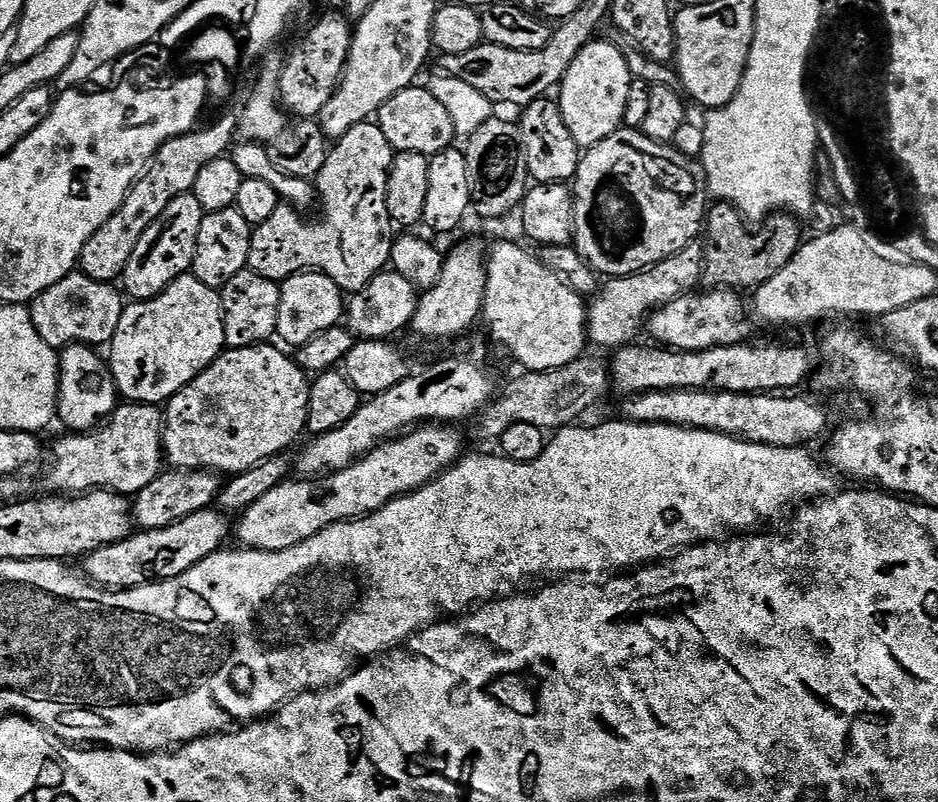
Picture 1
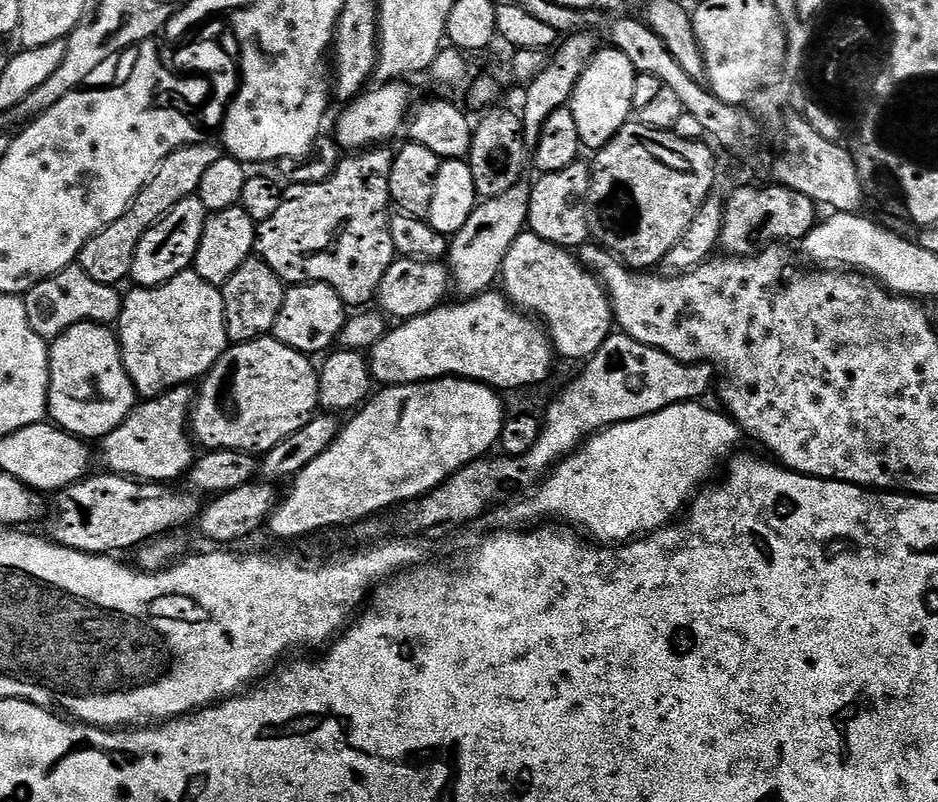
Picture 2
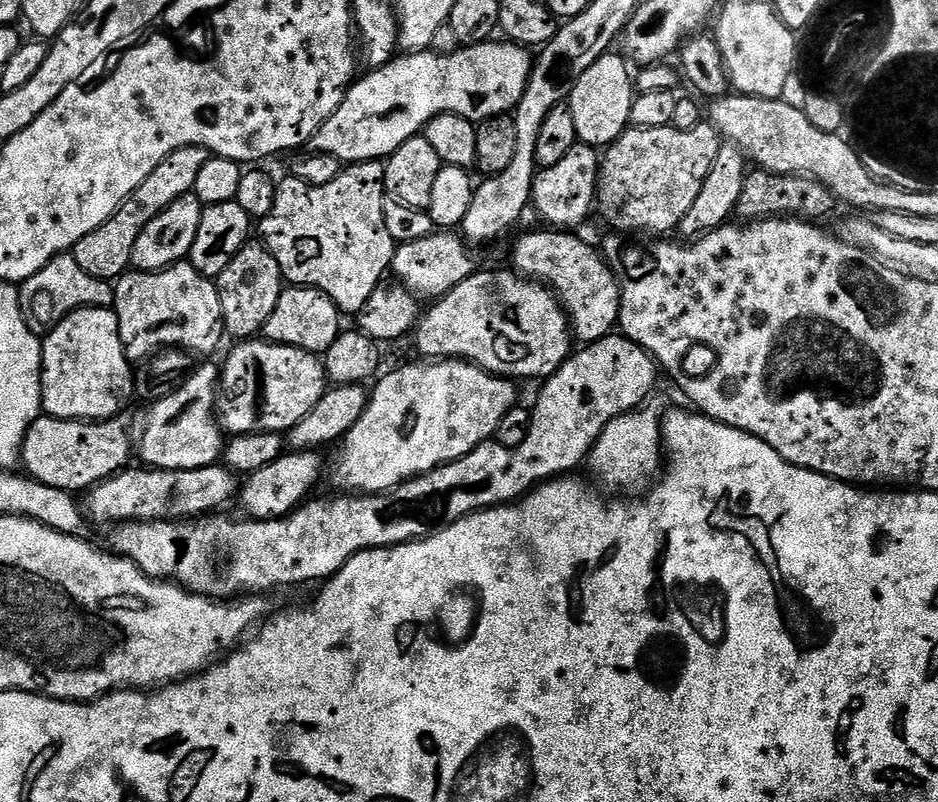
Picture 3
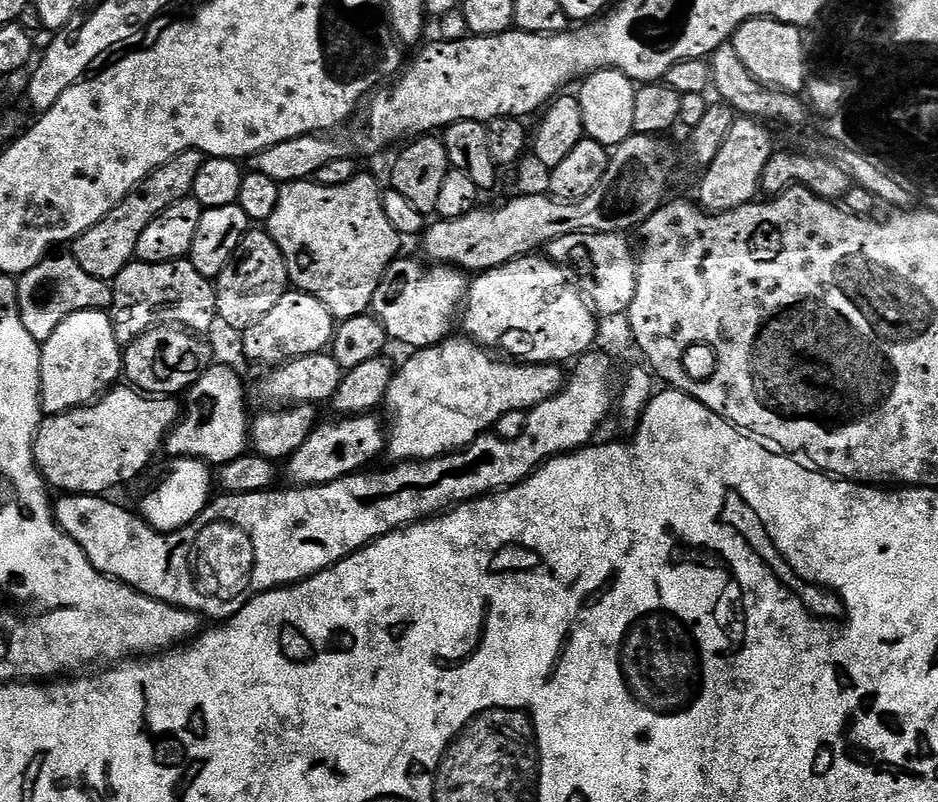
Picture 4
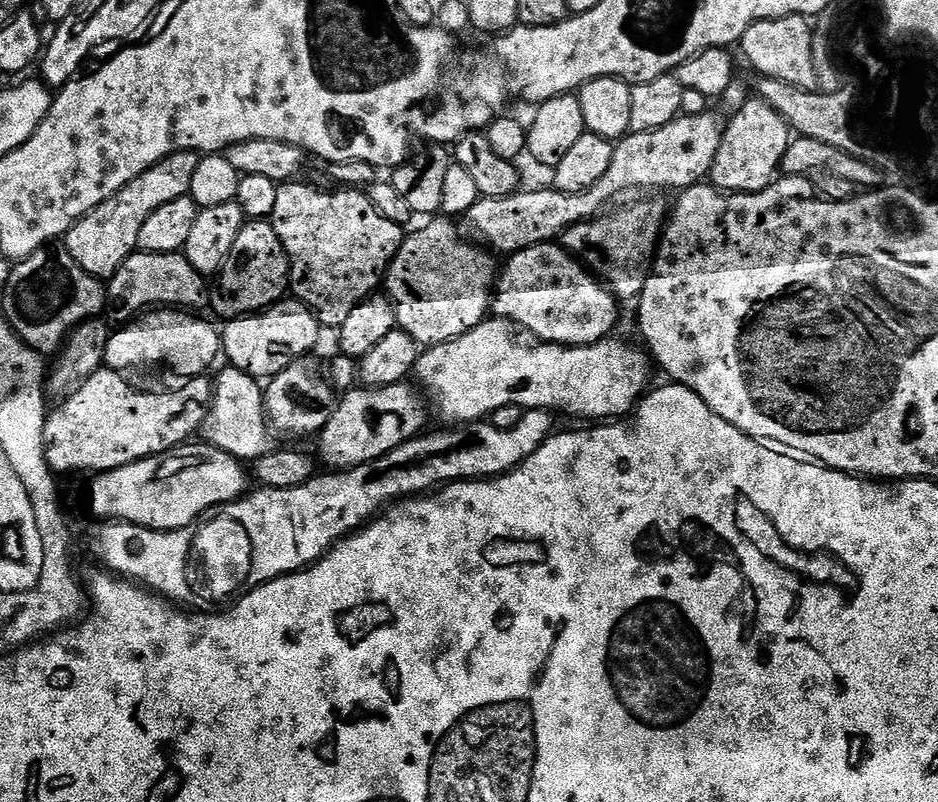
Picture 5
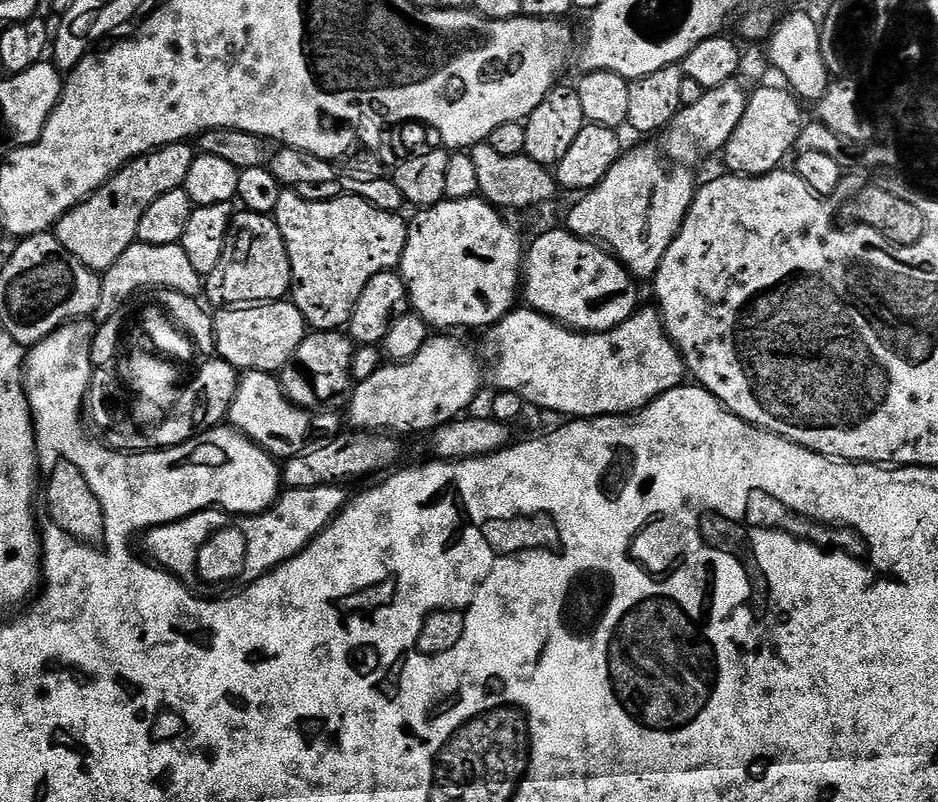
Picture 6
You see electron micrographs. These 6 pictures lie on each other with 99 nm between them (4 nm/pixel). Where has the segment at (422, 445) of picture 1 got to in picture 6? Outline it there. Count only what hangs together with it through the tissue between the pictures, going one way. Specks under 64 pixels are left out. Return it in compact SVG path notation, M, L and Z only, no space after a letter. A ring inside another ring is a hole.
M527 306L513 307L511 312L507 312L497 324L493 324L487 329L488 344L492 347L492 352L496 357L492 360L492 372L490 368L490 380L493 380L495 386L501 392L513 392L523 398L525 405L536 408L545 408L548 412L557 412L560 418L591 418L593 416L627 416L631 413L640 411L647 404L666 394L670 390L681 387L686 380L686 369L684 366L684 357L679 350L672 345L672 340L664 330L664 324L660 321L660 313L655 307L641 307L626 322L622 322L614 330L609 332L578 332L575 328L566 328L562 324L557 324L555 320L544 316L540 312Z

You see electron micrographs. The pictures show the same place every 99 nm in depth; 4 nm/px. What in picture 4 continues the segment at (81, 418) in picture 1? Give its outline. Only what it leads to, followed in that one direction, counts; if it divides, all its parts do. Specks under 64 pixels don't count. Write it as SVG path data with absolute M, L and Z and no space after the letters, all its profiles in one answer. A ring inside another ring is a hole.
M103 309L76 311L64 319L41 345L41 413L56 415L84 407L115 387L122 375L123 349L113 328L111 315Z

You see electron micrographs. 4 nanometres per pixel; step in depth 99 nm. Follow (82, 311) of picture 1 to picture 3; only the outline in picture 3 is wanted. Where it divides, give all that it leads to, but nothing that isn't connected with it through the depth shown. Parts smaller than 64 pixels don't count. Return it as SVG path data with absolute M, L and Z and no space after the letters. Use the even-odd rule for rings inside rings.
M71 254L55 256L50 263L42 266L42 270L38 270L38 274L19 285L19 289L22 314L37 334L51 332L56 324L79 308L112 308L116 303L113 285L106 280L90 278Z

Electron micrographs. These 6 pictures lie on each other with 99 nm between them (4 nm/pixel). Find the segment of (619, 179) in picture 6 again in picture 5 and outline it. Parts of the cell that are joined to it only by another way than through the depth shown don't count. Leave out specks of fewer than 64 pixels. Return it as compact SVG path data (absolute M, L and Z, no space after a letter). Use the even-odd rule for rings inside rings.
M636 200L617 212L611 212L570 226L558 240L571 256L575 256L601 281L607 282L621 301L635 301L644 289L650 265L656 255L666 223L666 208L664 212L664 204L660 200Z

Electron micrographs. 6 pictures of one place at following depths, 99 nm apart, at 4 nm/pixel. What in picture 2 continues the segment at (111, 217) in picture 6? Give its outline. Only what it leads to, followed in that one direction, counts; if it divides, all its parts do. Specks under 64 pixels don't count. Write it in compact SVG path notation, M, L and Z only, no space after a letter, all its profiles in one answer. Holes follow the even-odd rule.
M212 142L185 144L184 147L170 153L160 163L160 167L156 169L156 173L152 175L151 180L142 186L142 190L134 197L132 205L122 214L122 218L110 222L102 230L98 230L98 234L94 234L88 239L86 246L82 246L78 257L78 267L87 276L94 278L94 282L102 282L113 286L123 285L123 280L127 281L131 277L134 254L138 250L138 242L142 242L142 234L146 234L146 230L155 226L163 216L170 214L170 210L174 210L174 206L178 206L178 202L182 202L182 198L195 196L199 193L200 183L202 177L206 175L206 170L210 170L210 166L214 166L214 162L218 162L218 158L222 155L221 149L215 143L213 144Z

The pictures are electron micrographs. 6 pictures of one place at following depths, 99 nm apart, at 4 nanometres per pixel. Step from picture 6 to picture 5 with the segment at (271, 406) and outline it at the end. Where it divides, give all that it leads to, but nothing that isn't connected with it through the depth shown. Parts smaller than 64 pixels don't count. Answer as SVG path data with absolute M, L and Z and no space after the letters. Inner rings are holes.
M224 366L224 369L214 376L212 405L202 429L203 443L214 445L235 460L254 462L273 451L271 435L273 436L273 433L270 431L268 412L264 409L264 388L261 381L242 370Z

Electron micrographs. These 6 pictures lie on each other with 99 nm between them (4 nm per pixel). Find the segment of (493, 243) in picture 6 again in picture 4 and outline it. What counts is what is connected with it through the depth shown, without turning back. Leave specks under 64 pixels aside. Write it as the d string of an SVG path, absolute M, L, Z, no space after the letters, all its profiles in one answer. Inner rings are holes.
M403 258L393 260L382 274L378 290L374 290L370 309L371 315L385 328L389 341L397 340L408 350L429 348L449 339L451 332L448 331L455 320L457 323L464 297L468 294L469 281L461 269L424 264Z

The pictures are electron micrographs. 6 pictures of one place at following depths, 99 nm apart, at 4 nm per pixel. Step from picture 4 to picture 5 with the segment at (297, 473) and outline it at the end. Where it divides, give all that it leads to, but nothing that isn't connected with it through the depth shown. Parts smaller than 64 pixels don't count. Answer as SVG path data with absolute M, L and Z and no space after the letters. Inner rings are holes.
M405 382L381 388L357 386L345 391L339 397L330 422L326 422L324 429L318 433L319 459L324 459L332 470L357 468L390 454L390 450L402 446L407 440L417 439L425 431L426 400L419 387L411 388L410 385Z

